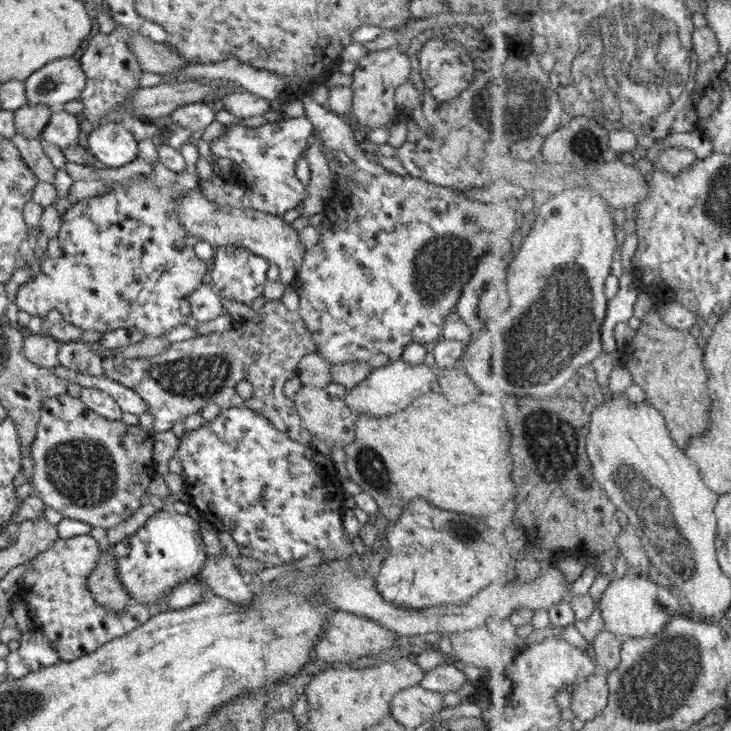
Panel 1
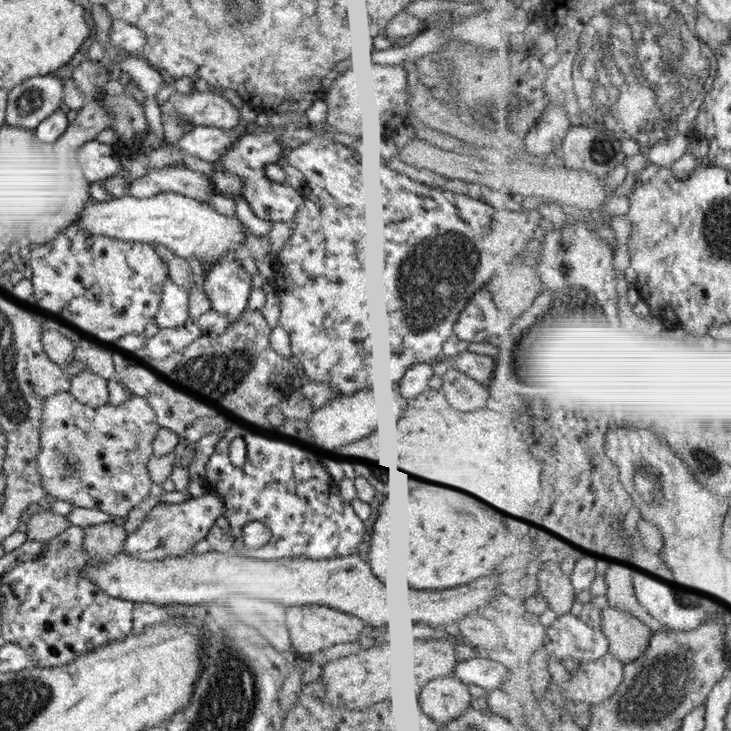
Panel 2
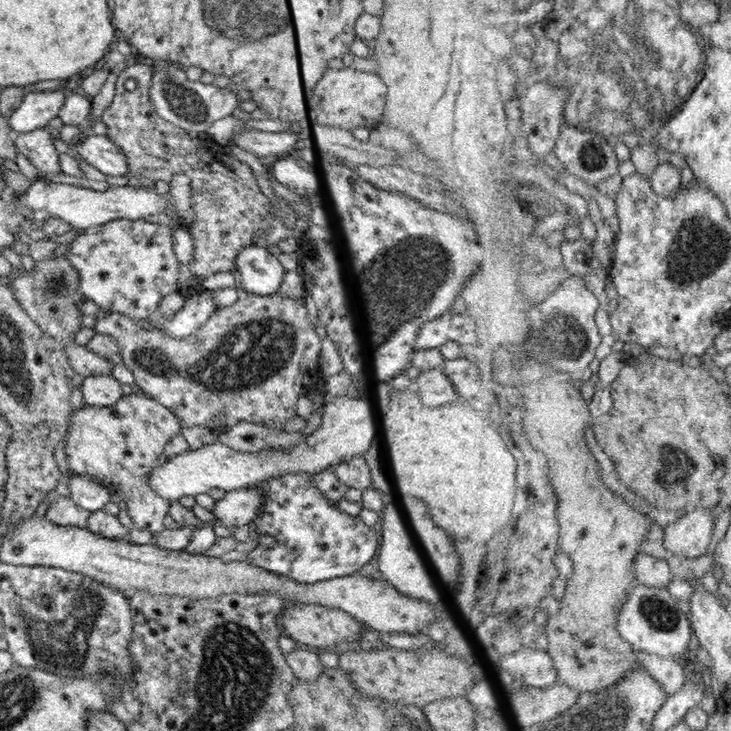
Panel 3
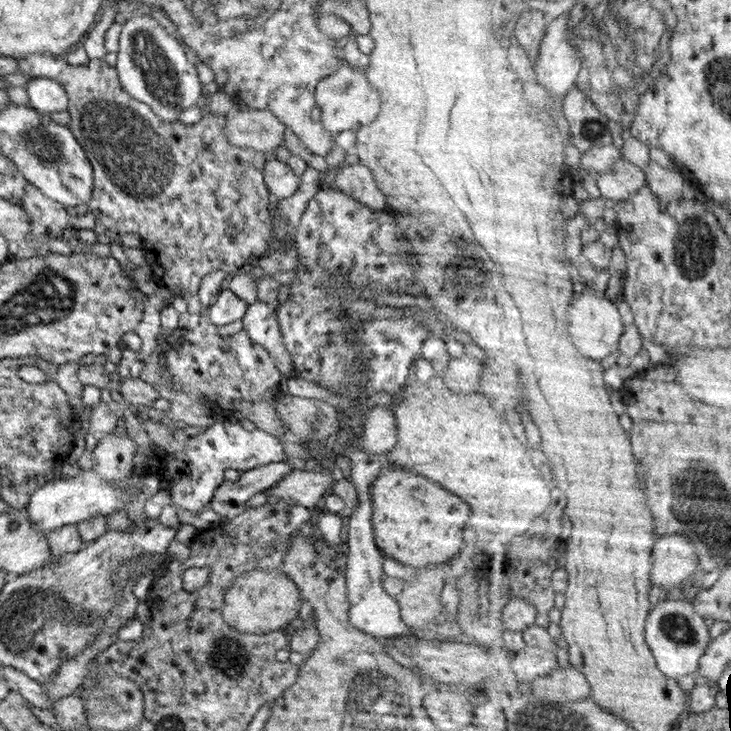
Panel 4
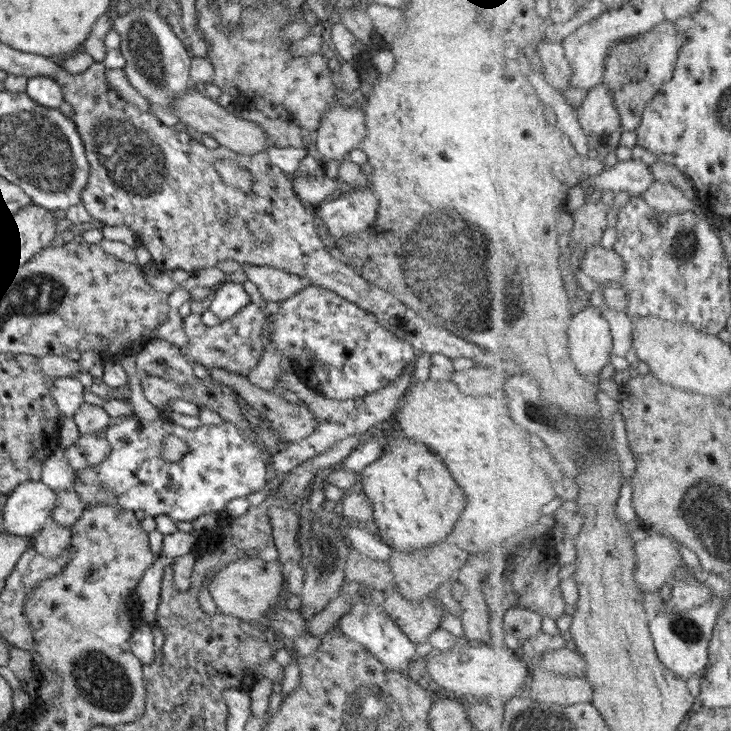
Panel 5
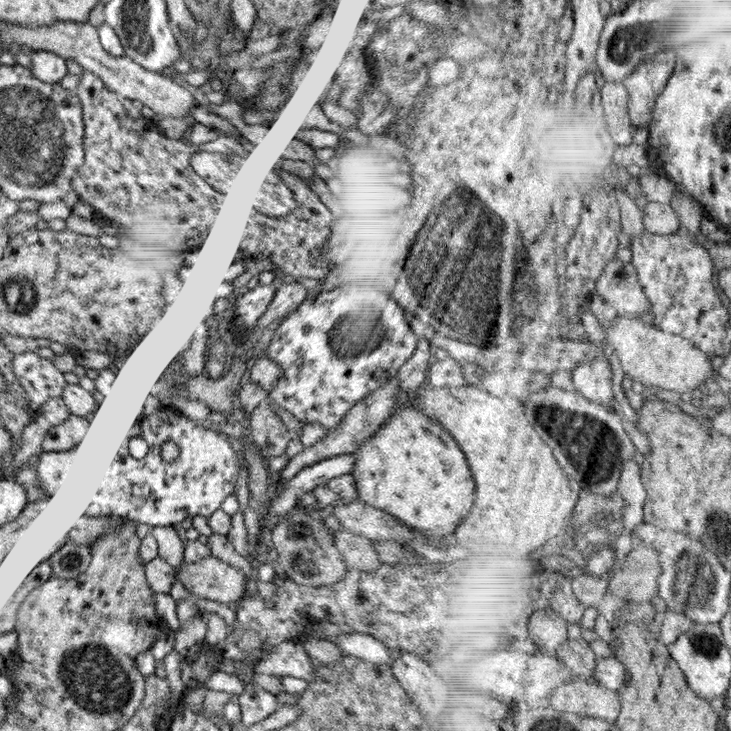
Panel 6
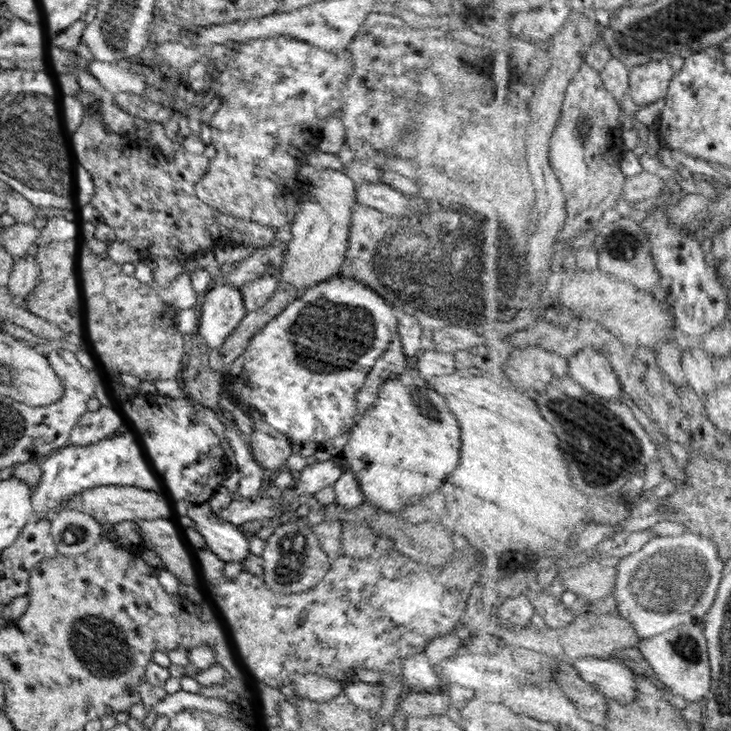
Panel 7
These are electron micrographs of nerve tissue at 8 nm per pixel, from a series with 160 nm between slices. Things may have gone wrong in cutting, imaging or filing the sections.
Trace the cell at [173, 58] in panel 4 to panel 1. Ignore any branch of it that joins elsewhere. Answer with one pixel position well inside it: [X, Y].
[244, 104]

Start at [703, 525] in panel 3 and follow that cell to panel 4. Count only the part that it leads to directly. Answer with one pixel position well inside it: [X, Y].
[674, 558]

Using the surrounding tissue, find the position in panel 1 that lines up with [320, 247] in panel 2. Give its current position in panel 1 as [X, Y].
[331, 240]

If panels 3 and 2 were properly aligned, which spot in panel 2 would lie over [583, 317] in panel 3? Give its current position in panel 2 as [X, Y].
[602, 310]

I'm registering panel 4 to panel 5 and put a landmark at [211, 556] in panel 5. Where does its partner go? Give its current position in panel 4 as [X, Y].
[211, 561]

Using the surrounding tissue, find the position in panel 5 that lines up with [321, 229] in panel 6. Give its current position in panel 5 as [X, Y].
[292, 225]

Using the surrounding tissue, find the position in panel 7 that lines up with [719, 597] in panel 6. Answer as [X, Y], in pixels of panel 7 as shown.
[702, 596]

